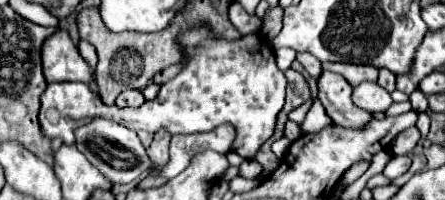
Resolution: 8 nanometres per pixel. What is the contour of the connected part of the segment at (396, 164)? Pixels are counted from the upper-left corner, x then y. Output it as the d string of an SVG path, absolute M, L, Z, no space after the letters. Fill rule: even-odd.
M393 155L389 159L389 163L385 165L385 169L383 169L383 175L393 181L395 177L403 175L409 169L409 165L411 165L411 157L407 157L407 155L405 157L397 157L397 155Z

